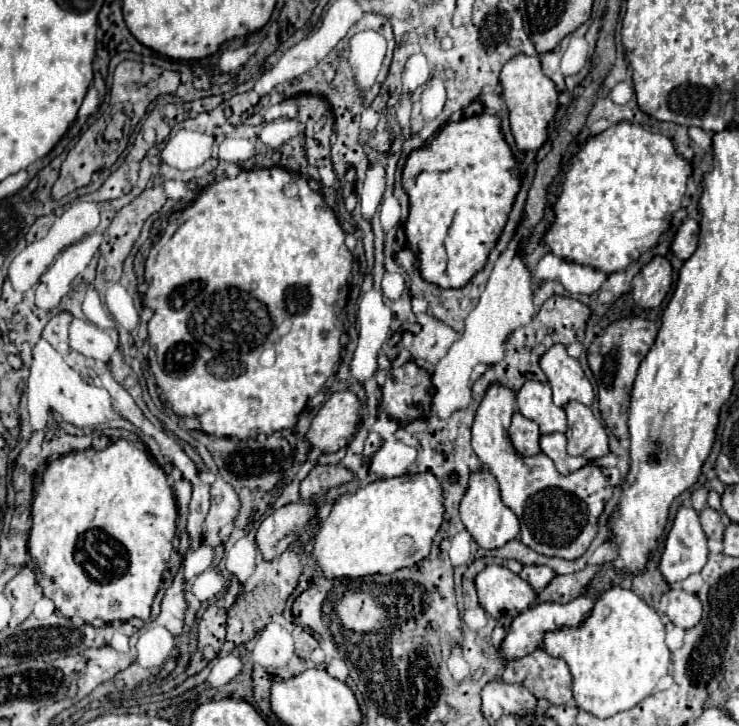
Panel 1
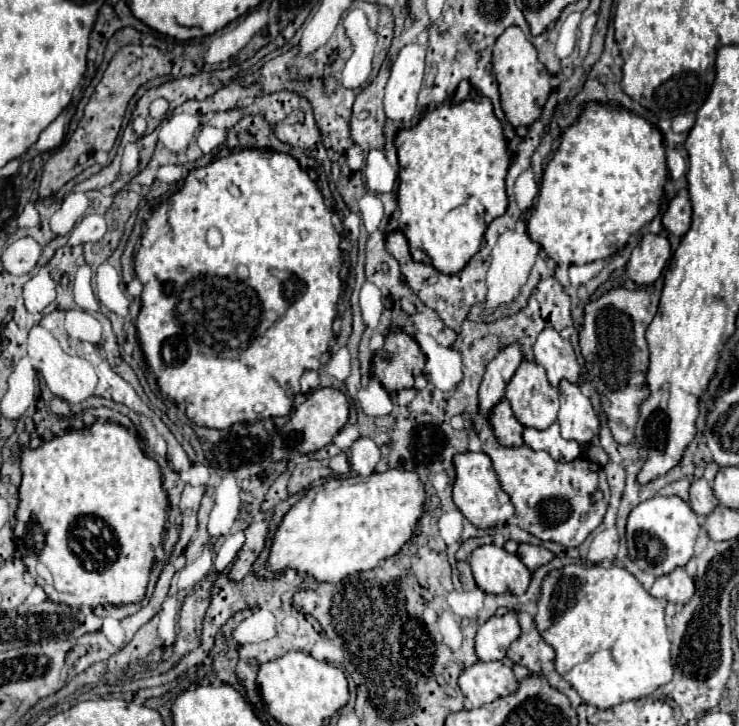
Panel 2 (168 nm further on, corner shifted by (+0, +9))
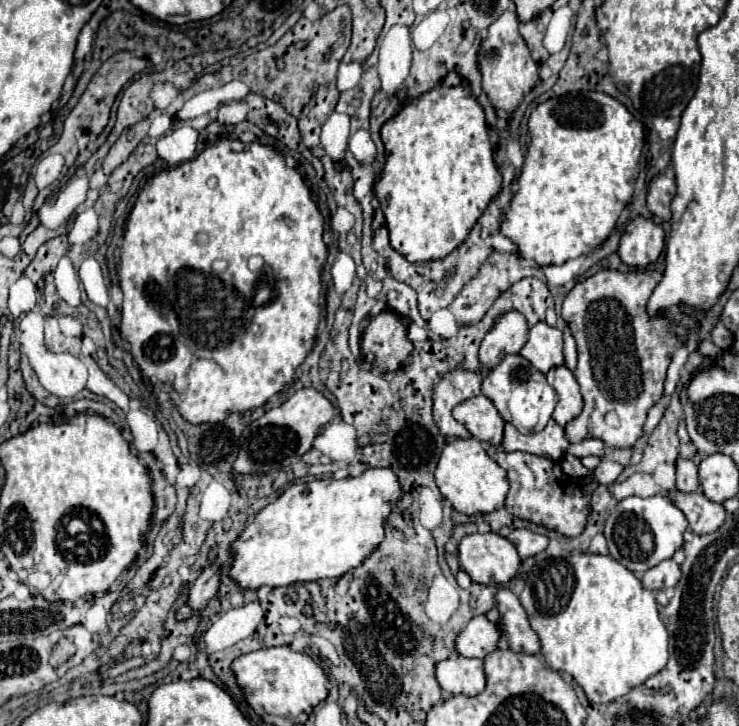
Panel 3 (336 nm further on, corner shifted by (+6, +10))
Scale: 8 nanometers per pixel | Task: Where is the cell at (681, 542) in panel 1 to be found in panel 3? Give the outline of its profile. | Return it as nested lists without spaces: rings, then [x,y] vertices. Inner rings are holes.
[[[655,494],[649,498],[627,496],[617,502],[617,506],[605,518],[603,524],[609,554],[631,572],[645,572],[653,568],[653,564],[671,558],[675,550],[681,548],[685,530],[687,530],[685,514],[663,494]]]

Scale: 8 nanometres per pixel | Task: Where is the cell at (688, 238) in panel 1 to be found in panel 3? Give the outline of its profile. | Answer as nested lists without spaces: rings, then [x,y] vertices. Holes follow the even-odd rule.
[[[663,172],[653,176],[647,188],[647,208],[653,216],[667,222],[671,220],[671,200],[675,196],[675,176],[671,172]]]

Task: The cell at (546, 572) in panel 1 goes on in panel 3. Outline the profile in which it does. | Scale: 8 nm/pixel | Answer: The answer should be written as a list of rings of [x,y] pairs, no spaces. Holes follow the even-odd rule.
[[[517,528],[509,534],[509,540],[515,544],[519,556],[525,560],[529,556],[535,556],[537,552],[543,552],[549,544],[549,538],[543,534],[535,534],[527,528]]]

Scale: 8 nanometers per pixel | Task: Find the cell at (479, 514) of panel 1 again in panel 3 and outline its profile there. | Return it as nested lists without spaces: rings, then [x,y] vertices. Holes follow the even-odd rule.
[[[473,436],[455,438],[445,444],[435,468],[435,482],[443,498],[447,498],[457,512],[467,516],[487,514],[505,506],[505,496],[509,490],[507,472],[487,456],[483,444]]]

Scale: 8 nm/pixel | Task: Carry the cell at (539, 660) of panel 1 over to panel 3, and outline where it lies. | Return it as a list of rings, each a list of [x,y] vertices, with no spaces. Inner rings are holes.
[[[505,586],[497,588],[495,592],[495,602],[501,612],[501,622],[503,630],[509,640],[509,648],[515,652],[525,652],[525,654],[537,654],[541,650],[539,638],[529,626],[527,614],[519,602],[519,598]]]

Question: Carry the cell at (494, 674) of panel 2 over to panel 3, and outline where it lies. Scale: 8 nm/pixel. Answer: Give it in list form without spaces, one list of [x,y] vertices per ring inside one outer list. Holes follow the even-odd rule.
[[[451,656],[435,666],[435,678],[447,694],[475,696],[485,688],[485,672],[479,658]]]

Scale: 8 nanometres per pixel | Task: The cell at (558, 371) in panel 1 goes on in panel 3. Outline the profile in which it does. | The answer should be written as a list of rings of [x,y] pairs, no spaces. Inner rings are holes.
[[[537,322],[529,330],[527,344],[519,350],[523,358],[527,358],[539,372],[547,374],[549,368],[563,364],[563,334],[561,330],[547,326],[545,322]]]

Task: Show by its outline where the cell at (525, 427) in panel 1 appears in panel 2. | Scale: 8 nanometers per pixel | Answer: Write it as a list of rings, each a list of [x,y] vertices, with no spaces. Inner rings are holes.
[[[503,399],[493,411],[491,411],[491,427],[495,431],[495,437],[505,447],[521,447],[523,441],[523,425],[517,421],[517,417],[511,411],[511,405],[507,399]]]

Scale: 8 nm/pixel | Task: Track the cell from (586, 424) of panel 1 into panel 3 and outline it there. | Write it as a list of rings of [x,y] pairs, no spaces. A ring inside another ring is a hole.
[[[563,364],[563,366],[555,366],[547,372],[547,382],[555,388],[557,392],[557,406],[553,412],[553,420],[557,420],[557,424],[565,426],[569,420],[573,420],[573,416],[577,416],[577,412],[581,412],[581,404],[583,404],[583,396],[579,392],[579,384],[573,376],[573,372]]]

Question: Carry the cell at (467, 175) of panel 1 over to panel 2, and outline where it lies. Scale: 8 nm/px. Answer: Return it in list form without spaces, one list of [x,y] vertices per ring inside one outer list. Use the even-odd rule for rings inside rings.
[[[487,97],[473,101],[465,99],[461,103],[444,103],[429,111],[415,127],[403,129],[397,139],[399,155],[399,231],[409,241],[409,251],[413,261],[431,265],[443,275],[455,275],[463,271],[467,261],[481,249],[483,233],[487,225],[507,211],[505,177],[511,163],[503,127],[493,113],[493,105]]]

